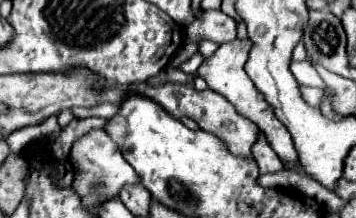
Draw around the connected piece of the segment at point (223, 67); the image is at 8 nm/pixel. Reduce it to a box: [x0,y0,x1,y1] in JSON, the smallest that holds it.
[196,39,302,171]

